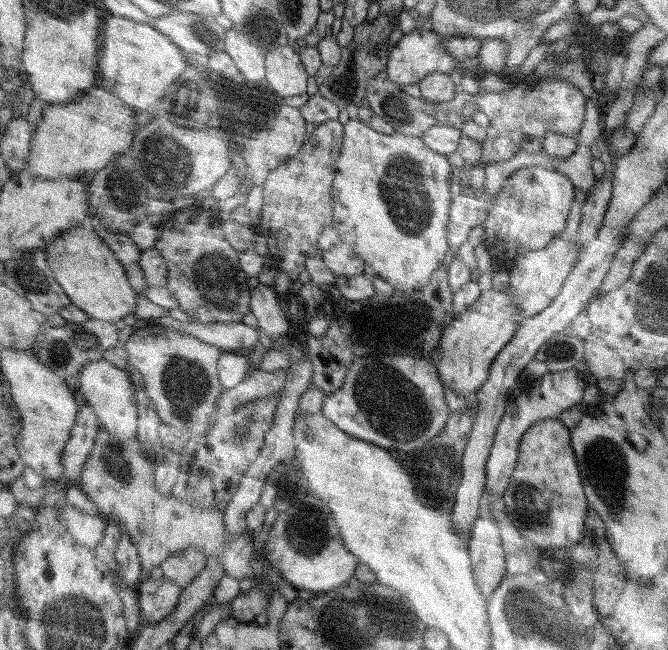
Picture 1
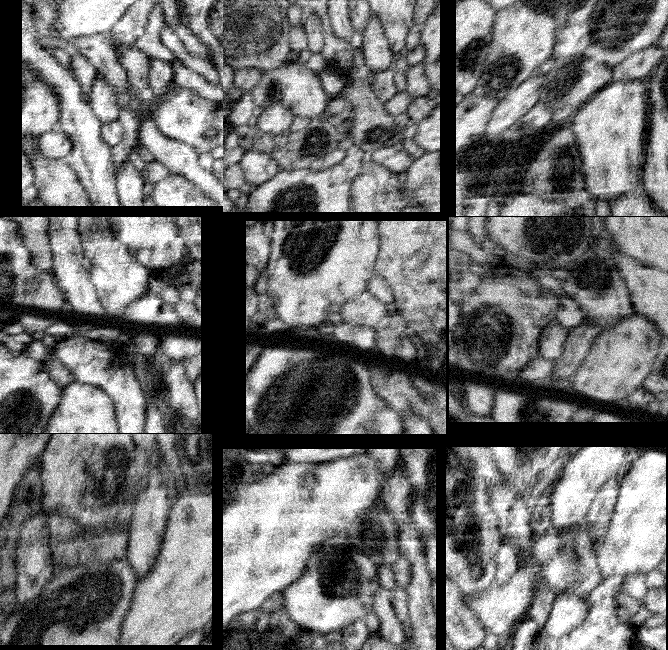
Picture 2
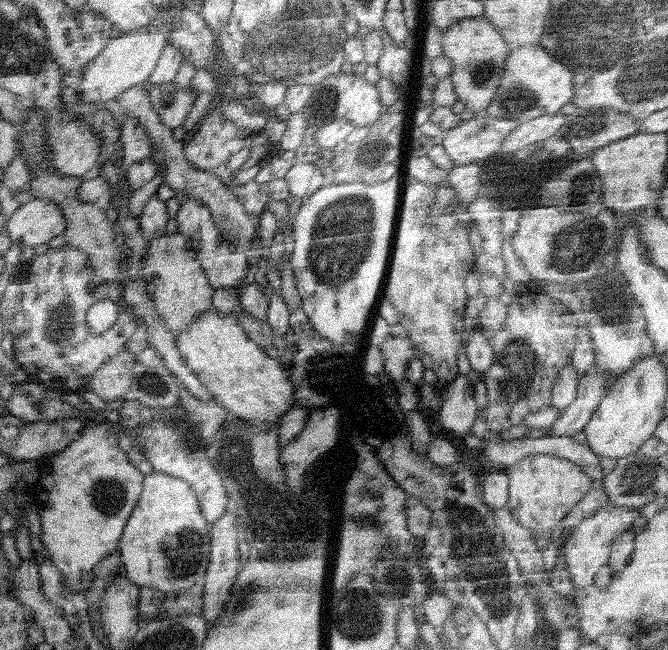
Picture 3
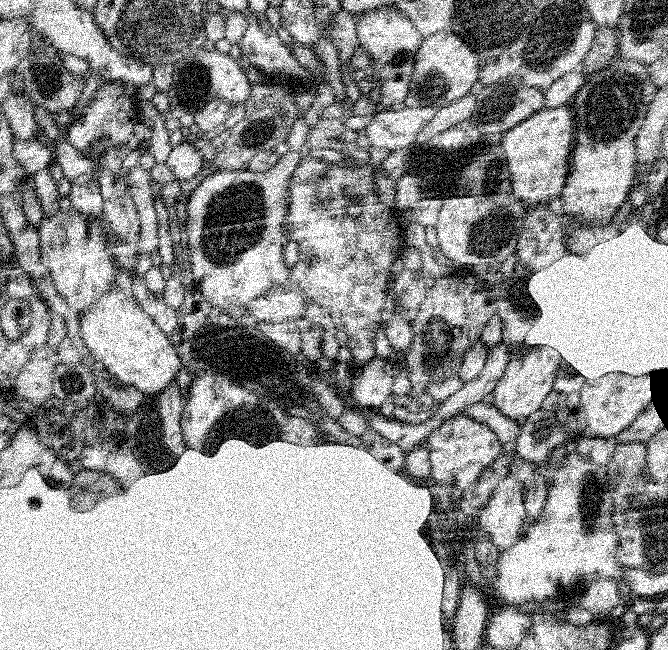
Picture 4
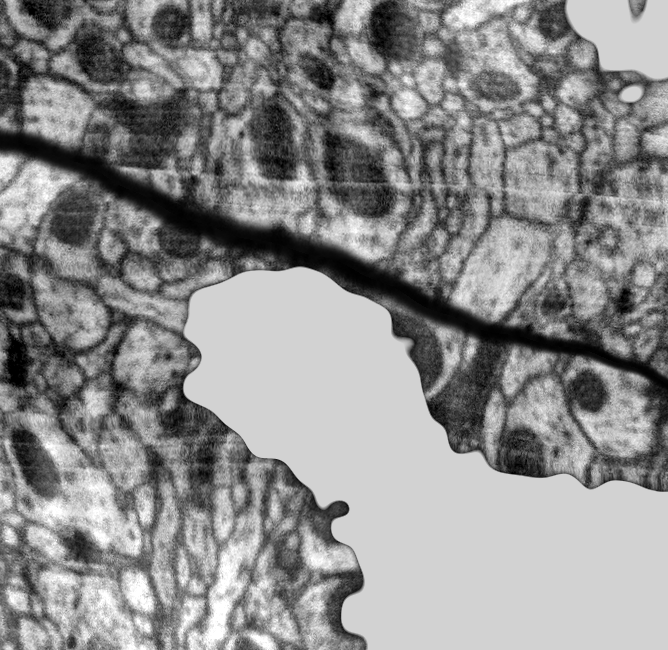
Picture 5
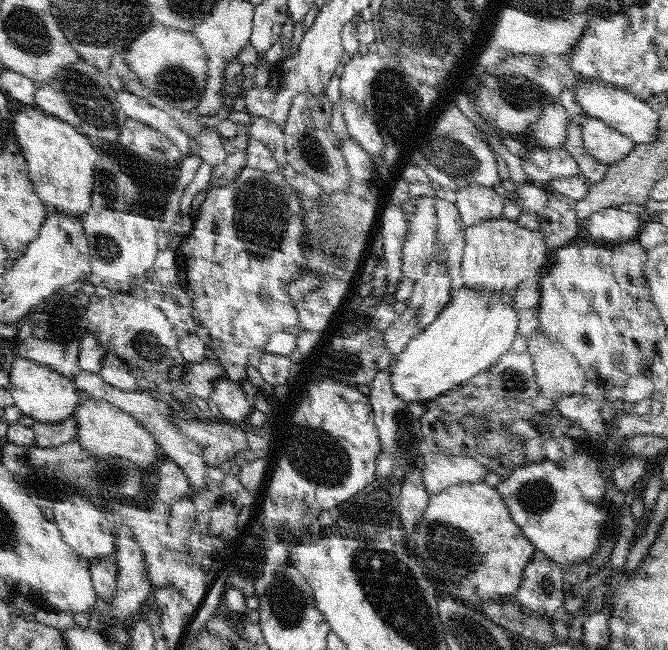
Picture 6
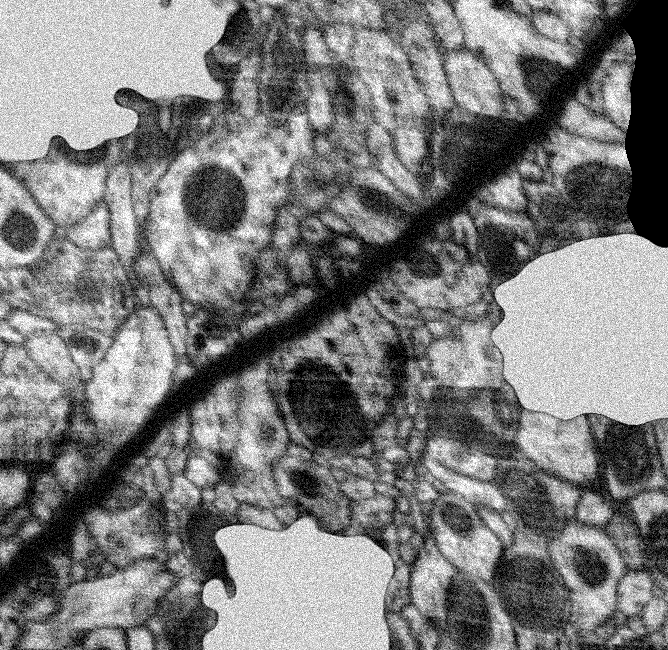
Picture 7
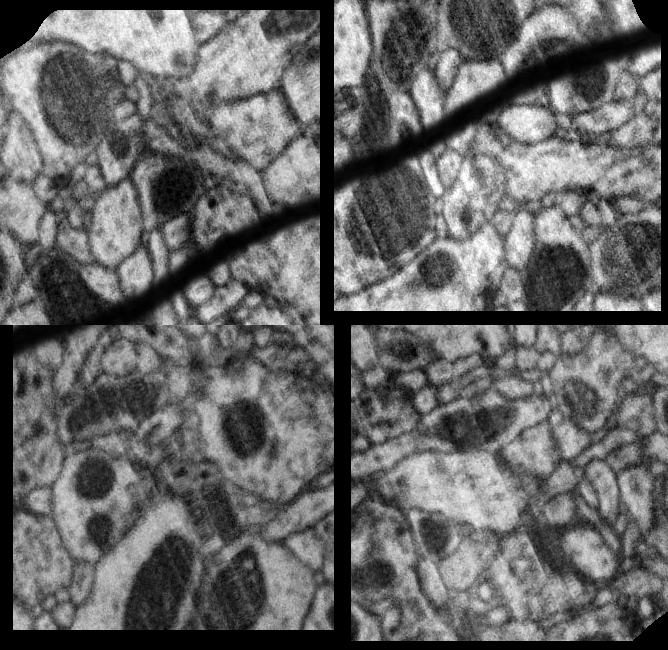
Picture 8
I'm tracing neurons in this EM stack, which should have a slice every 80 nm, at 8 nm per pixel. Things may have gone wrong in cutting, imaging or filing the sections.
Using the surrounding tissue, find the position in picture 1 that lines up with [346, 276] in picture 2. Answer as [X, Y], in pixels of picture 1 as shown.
[366, 229]

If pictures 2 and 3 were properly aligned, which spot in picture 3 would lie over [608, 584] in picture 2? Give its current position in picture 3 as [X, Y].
[639, 629]

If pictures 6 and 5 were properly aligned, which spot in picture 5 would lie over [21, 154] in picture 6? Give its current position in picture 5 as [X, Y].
[19, 118]

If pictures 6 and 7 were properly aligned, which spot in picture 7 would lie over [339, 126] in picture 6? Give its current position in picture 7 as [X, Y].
[283, 512]

